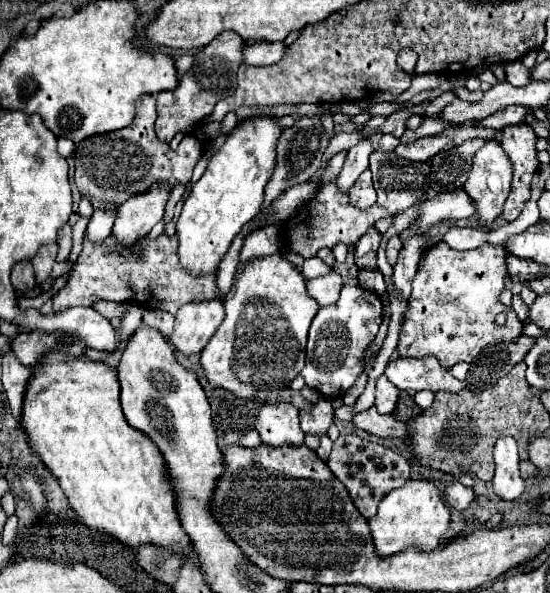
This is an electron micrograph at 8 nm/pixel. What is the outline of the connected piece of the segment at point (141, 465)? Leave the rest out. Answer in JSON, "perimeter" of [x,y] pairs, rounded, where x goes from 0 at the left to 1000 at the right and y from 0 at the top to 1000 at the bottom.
{"perimeter":[[[89,592],[85,602],[60,619],[60,632],[49,642],[42,666],[38,723],[49,734],[56,761],[107,811],[133,862],[155,879],[158,889],[195,895],[235,922],[282,916],[285,922],[311,922],[311,929],[347,929],[340,902],[333,899],[322,875],[318,838],[304,815],[289,757],[282,754],[282,747],[275,747],[275,740],[245,727],[224,707],[216,639],[205,619],[158,602],[129,602]]]}

